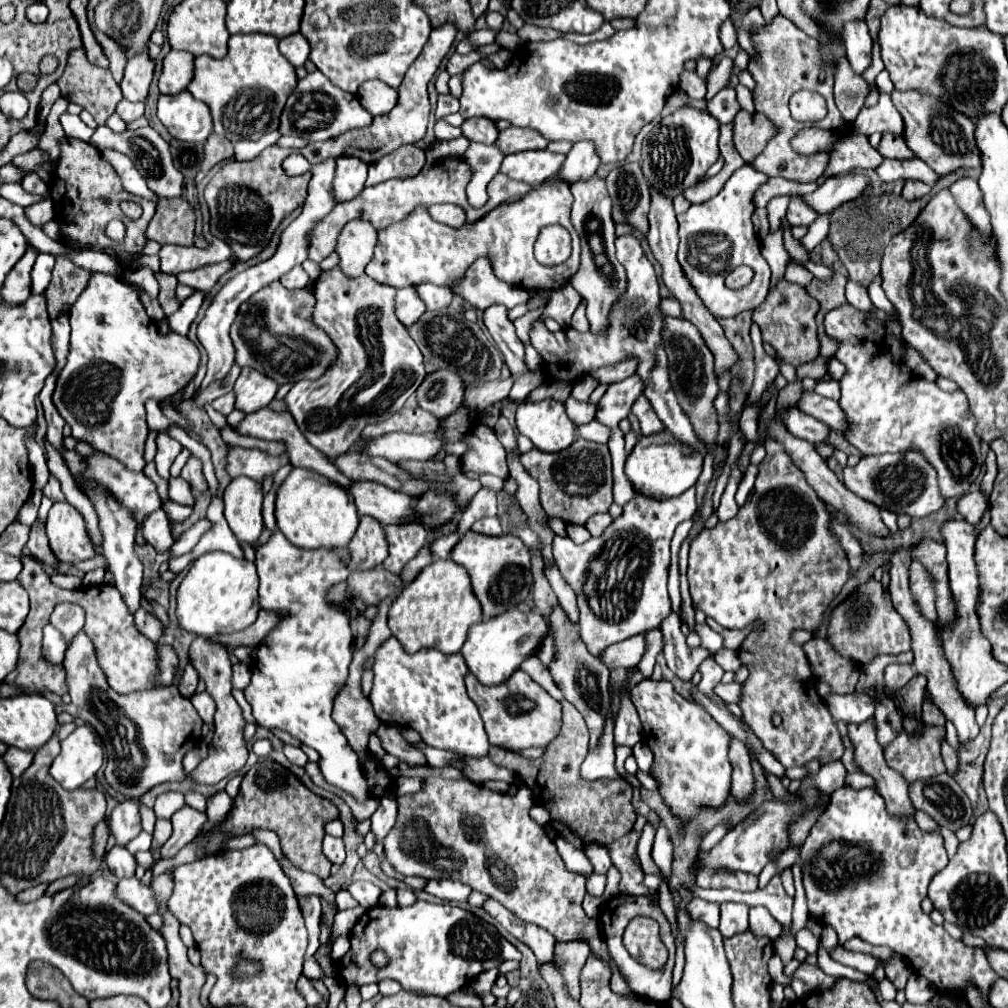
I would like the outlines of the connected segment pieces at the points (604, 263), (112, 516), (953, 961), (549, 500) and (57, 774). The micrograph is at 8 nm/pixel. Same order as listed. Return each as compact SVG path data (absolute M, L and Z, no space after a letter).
M591 177L589 181L571 185L571 193L575 197L571 221L581 237L581 269L571 277L569 283L579 291L581 297L587 299L587 319L591 323L591 331L599 333L607 327L607 315L611 305L625 291L625 269L615 259L615 223L611 219L611 199L607 195L605 181Z
M105 491L101 493L85 493L89 501L95 507L95 513L99 517L99 529L103 533L103 555L109 561L109 571L115 579L115 587L119 589L121 597L125 597L125 605L129 605L129 613L135 613L141 605L141 577L143 577L143 565L133 553L133 543L137 535L137 521L125 513L125 505L121 501L113 501L113 497L105 497Z
M841 787L829 797L829 805L805 839L799 859L809 915L823 921L823 925L831 925L837 931L841 945L853 937L859 937L871 945L885 945L907 957L913 971L923 975L935 989L939 989L939 993L951 991L967 997L967 987L975 985L985 1005L989 1005L989 985L997 981L997 975L993 973L985 951L951 939L943 927L935 925L929 915L921 911L921 901L927 897L927 885L933 873L941 871L949 861L939 833L923 833L915 819L891 817L885 809L883 797L873 787L859 791Z
M577 439L561 453L545 453L539 449L523 453L521 463L527 473L537 479L541 487L541 507L549 517L559 517L565 523L585 525L591 515L607 513L609 505L613 503L611 455L607 445Z
M83 725L61 741L61 753L53 761L49 773L63 789L77 789L95 777L103 765L103 749L95 741L93 731Z

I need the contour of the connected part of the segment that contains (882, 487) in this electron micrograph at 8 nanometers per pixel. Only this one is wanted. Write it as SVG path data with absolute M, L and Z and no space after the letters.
M915 451L861 457L855 467L843 469L843 485L857 497L877 505L879 509L893 511L895 515L925 517L933 511L939 511L945 503L937 489L937 477L933 467L921 453Z

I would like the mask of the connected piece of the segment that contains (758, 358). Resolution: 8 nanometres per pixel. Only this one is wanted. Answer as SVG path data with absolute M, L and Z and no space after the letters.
M757 325L751 327L751 341L755 351L755 381L753 381L751 393L753 397L761 397L765 393L765 385L777 377L777 363L765 353Z

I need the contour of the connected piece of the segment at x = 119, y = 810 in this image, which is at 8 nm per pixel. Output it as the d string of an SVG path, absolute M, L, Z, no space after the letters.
M129 799L119 803L109 817L109 831L115 837L115 843L121 847L125 847L133 837L137 837L141 833L139 803Z

